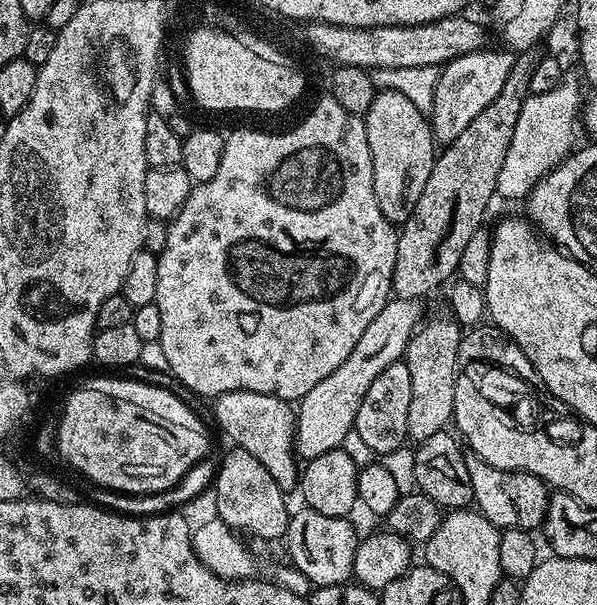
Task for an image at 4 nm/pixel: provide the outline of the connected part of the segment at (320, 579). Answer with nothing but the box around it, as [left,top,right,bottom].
[284,508,360,588]

